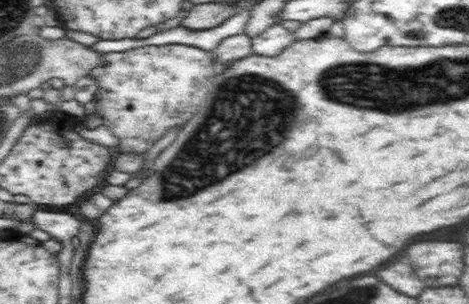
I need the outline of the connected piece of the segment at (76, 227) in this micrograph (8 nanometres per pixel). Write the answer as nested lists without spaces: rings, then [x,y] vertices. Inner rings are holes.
[[[44,209],[35,211],[33,222],[37,228],[51,234],[53,239],[71,241],[81,233],[81,219],[63,210]]]

